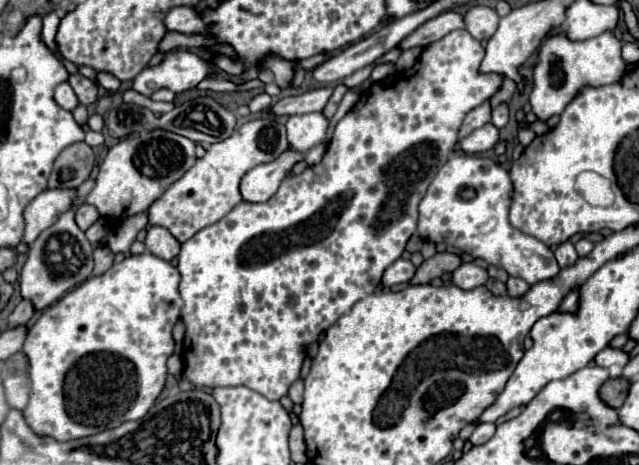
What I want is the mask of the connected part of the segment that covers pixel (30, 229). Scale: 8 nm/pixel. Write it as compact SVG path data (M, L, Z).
M52 188L38 194L24 210L24 220L26 220L24 242L32 244L40 236L40 232L50 228L58 220L62 212L72 208L74 198L76 198L74 188L70 192L66 192L66 188Z

